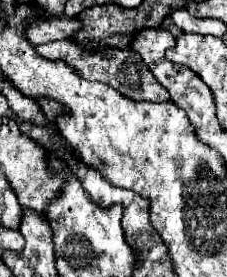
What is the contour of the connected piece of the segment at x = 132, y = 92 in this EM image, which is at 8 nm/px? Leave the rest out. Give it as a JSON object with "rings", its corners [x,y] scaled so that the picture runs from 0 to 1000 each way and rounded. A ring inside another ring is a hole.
{"rings":[[[291,137],[291,144],[220,152],[194,166],[159,166],[159,188],[211,217],[282,217],[291,231],[308,231],[308,245],[326,245],[344,267],[361,267],[361,282],[458,296],[458,303],[493,310],[502,325],[520,325],[529,339],[546,339],[555,354],[643,361],[643,368],[731,368],[740,361],[740,332],[722,325],[722,310],[670,274],[670,260],[634,231],[634,217],[573,173],[555,173],[555,181],[467,173],[467,181],[405,188],[405,181],[370,181],[361,166],[344,166],[317,137]]]}

